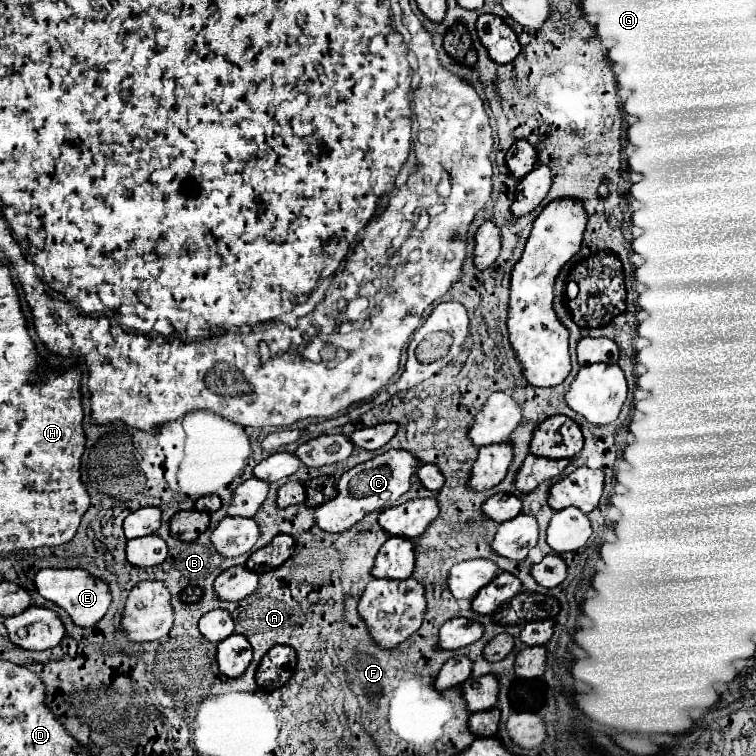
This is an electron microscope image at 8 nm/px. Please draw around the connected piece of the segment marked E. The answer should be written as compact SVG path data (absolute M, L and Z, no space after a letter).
M41 569L35 575L35 587L41 597L63 607L71 615L73 623L81 627L93 627L107 613L113 601L109 585L99 577L93 577L85 569Z

